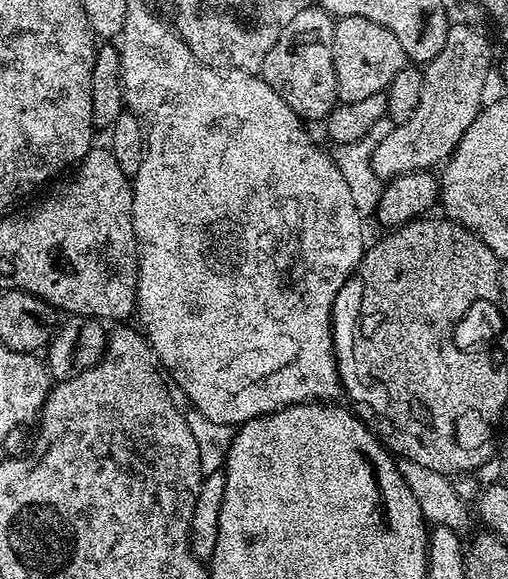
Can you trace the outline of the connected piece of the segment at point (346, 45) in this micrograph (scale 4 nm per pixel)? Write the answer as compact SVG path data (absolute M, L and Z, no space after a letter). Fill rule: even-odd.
M341 17L335 22L334 71L336 72L336 96L343 103L358 103L358 99L370 99L370 95L384 93L394 75L406 67L402 43L378 23L361 17Z

